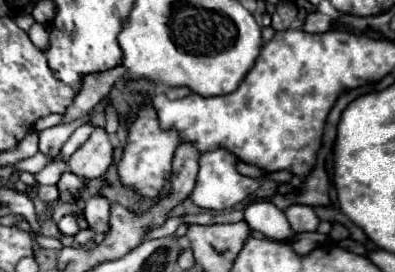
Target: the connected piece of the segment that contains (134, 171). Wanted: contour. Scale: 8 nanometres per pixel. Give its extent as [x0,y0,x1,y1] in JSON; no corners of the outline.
[117,102,180,198]

